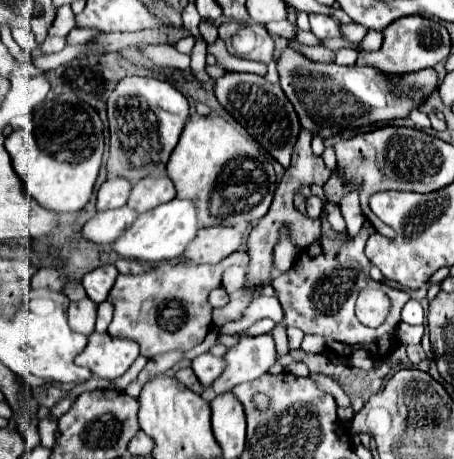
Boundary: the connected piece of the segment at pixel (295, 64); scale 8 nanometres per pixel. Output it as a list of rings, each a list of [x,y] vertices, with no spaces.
[[[287,46],[281,52],[277,70],[279,84],[295,106],[303,130],[313,136],[321,134],[321,138],[331,138],[343,130],[361,128],[365,124],[407,118],[411,110],[421,108],[421,104],[435,90],[433,68],[409,74],[385,74],[373,66],[339,66],[335,62],[315,62],[293,46]]]

